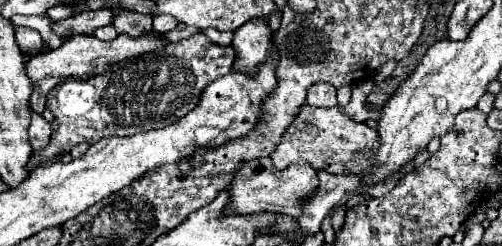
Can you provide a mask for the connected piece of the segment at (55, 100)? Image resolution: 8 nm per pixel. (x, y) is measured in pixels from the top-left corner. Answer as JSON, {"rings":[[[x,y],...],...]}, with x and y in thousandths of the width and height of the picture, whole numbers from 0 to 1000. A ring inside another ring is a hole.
{"rings":[[[404,138],[337,179],[317,211],[297,211],[261,244],[225,260],[213,293],[173,325],[129,325],[94,390],[94,439],[106,455],[118,520],[98,585],[66,618],[54,691],[90,650],[133,626],[149,585],[189,585],[209,553],[265,553],[305,520],[325,520],[388,439],[404,358],[436,309],[460,293],[468,211],[460,187],[412,171]]]}

